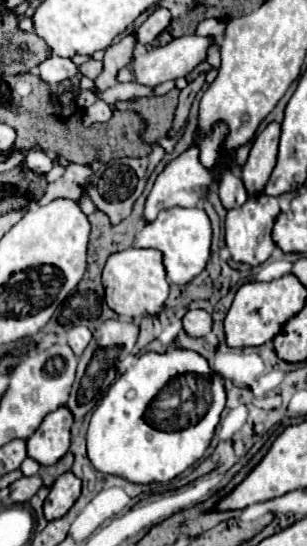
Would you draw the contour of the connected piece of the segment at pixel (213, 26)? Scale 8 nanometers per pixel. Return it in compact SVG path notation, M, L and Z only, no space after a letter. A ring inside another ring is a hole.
M211 19L208 22L208 24L206 21L200 22L200 31L198 24L195 34L199 36L218 35L218 38L221 39L225 30L225 23L218 19Z

